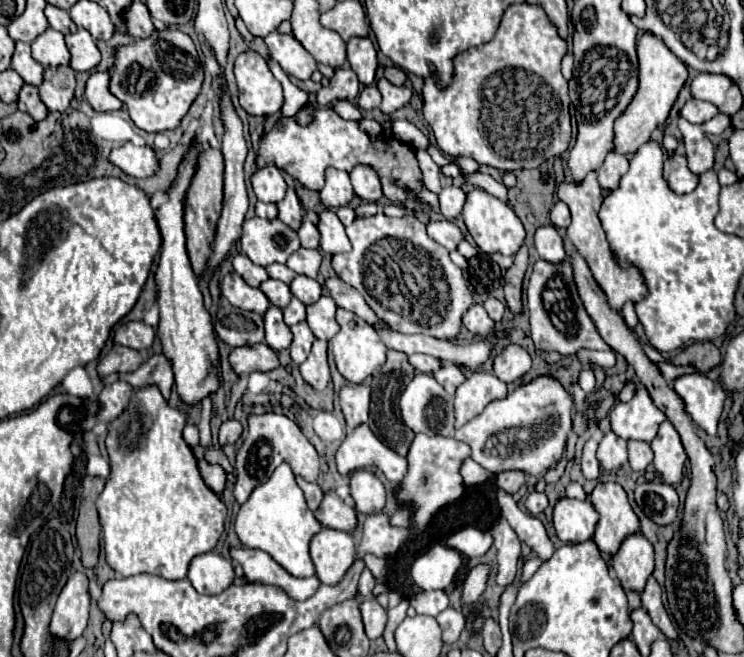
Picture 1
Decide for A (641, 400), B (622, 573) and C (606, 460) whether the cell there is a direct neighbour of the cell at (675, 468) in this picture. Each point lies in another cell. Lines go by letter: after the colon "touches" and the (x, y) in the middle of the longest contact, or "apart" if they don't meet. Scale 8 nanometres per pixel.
A: touches (657, 430)
B: apart
C: apart

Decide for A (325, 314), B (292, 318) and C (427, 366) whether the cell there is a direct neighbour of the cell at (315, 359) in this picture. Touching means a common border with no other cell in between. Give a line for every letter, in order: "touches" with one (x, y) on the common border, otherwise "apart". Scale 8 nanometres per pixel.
A: touches (322, 339)
B: apart
C: apart

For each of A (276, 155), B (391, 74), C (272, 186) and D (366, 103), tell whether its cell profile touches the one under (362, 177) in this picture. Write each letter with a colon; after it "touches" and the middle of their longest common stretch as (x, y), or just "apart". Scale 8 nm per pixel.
A: touches (374, 169)
B: apart
C: apart
D: apart

